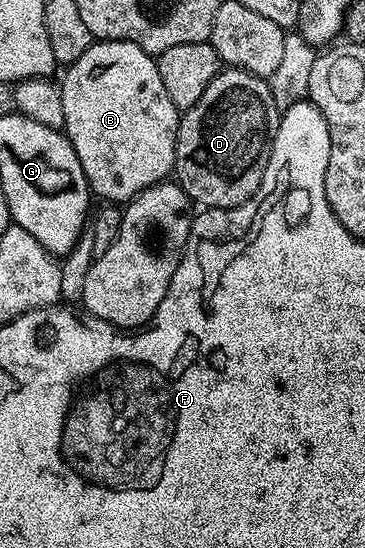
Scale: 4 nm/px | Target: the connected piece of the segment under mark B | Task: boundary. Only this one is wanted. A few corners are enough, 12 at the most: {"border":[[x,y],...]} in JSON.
{"border":[[95,41],[60,79],[91,192],[174,170],[180,108],[155,56]]}

